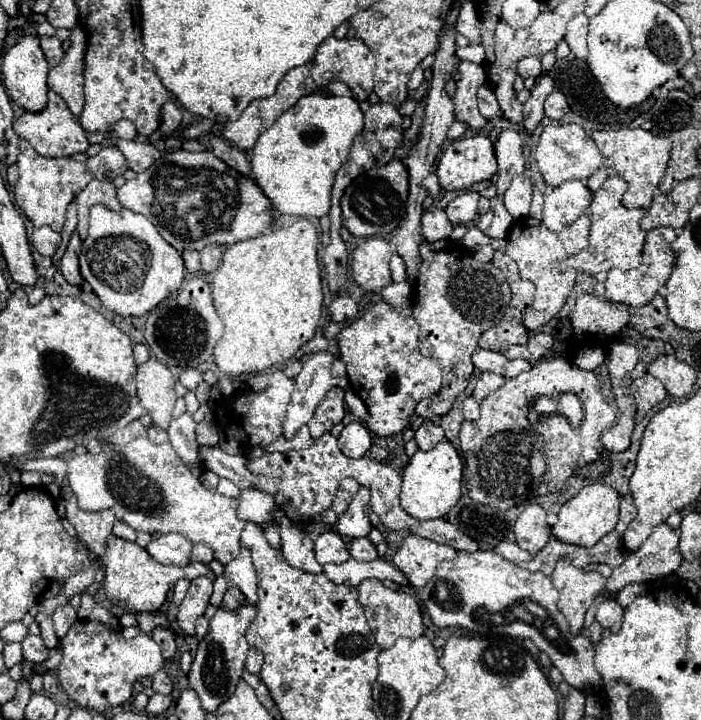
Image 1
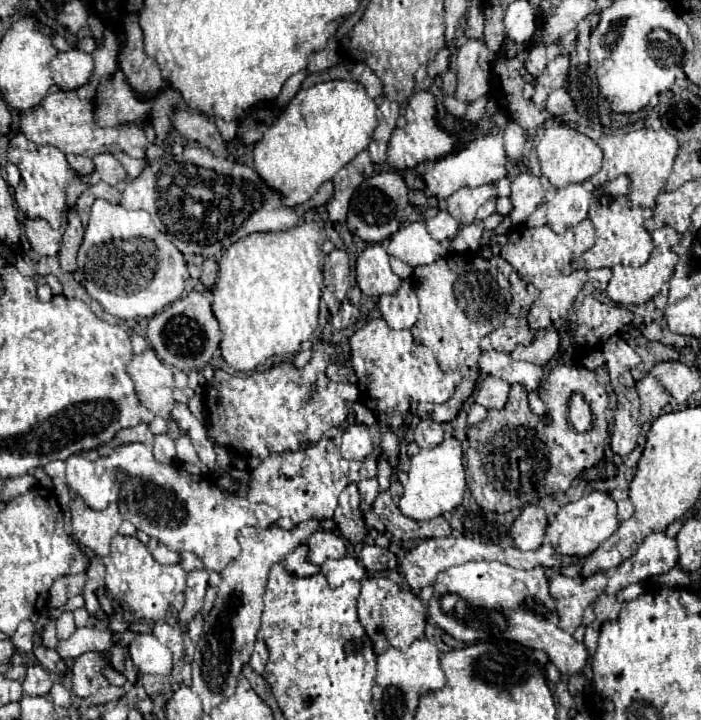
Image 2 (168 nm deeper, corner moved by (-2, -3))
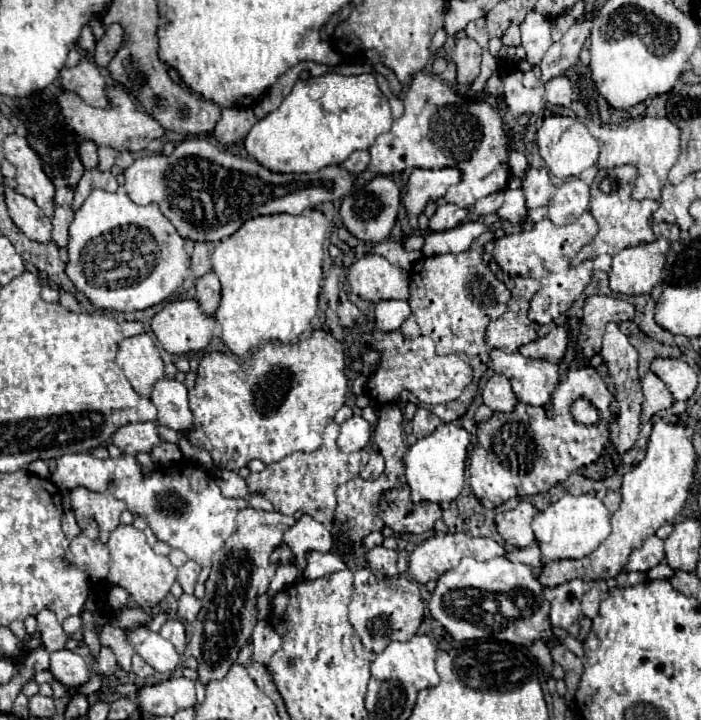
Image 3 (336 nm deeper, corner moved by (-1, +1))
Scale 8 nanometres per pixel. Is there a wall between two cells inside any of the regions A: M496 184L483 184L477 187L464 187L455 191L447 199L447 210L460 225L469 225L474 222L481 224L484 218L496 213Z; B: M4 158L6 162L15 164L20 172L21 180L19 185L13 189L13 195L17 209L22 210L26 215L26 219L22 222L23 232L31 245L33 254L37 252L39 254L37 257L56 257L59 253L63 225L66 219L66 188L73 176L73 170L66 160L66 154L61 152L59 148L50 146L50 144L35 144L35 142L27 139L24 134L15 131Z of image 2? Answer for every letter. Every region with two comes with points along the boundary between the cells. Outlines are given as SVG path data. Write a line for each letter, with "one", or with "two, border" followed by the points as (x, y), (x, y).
A: two, border (495, 197), (490, 197), (477, 210), (475, 221)
B: two, border (26, 219), (42, 217), (52, 227), (61, 230)

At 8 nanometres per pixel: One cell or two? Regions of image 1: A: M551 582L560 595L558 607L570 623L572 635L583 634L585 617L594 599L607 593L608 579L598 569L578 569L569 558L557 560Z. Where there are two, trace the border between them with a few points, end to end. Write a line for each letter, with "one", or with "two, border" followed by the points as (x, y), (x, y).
A: one

